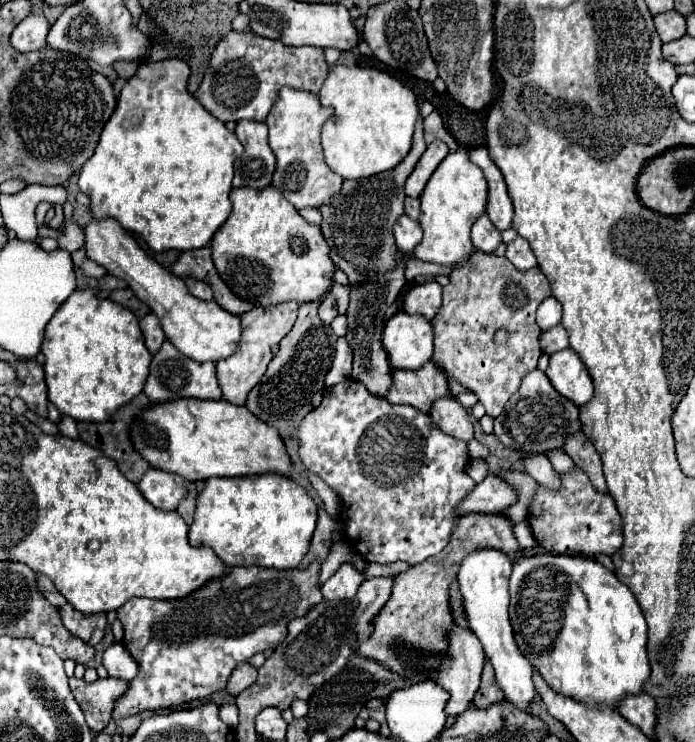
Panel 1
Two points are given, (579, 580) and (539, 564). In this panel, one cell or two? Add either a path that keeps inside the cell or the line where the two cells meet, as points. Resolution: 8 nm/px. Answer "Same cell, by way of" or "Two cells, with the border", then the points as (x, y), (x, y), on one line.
Same cell, by way of (576, 573), (550, 560)

